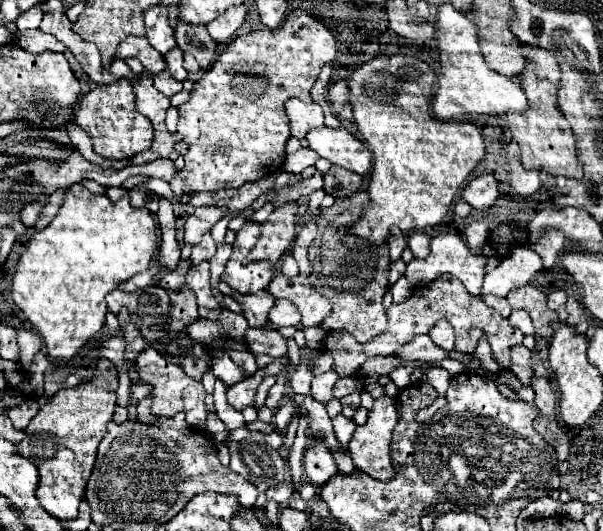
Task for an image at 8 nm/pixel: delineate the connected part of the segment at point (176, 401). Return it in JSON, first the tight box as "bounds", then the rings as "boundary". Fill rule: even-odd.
{"bounds":[135,350,207,426],"boundary":[[[143,350],[141,356],[137,356],[135,360],[135,368],[139,370],[139,376],[153,384],[153,396],[155,396],[155,402],[151,406],[151,412],[155,416],[163,416],[163,418],[171,418],[175,416],[177,412],[185,412],[187,414],[187,422],[191,426],[203,426],[205,424],[205,418],[207,418],[207,410],[205,410],[205,388],[199,380],[193,380],[191,376],[187,376],[183,372],[181,366],[177,364],[167,364],[159,354],[155,354],[155,350]],[[145,352],[149,354],[149,360],[145,360]]]}

